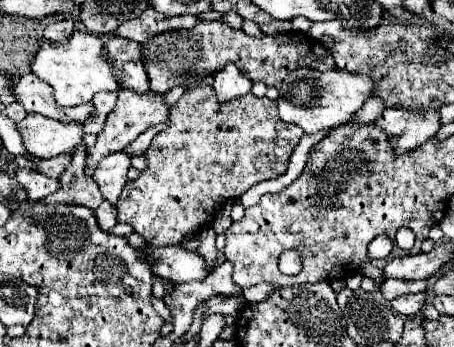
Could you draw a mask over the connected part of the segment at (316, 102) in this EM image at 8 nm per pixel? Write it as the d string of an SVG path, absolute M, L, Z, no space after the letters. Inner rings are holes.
M300 67L290 71L280 85L280 119L304 129L304 133L318 133L322 129L334 129L346 125L372 97L374 79L370 75L352 75L350 71L316 71L312 67Z

